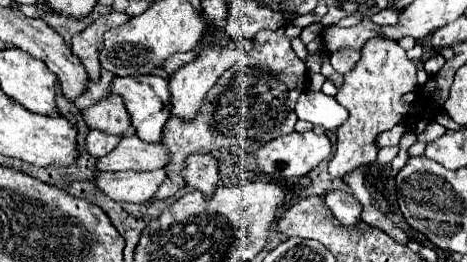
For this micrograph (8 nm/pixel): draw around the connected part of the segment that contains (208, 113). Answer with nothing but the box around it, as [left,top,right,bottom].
[151,27,309,201]

